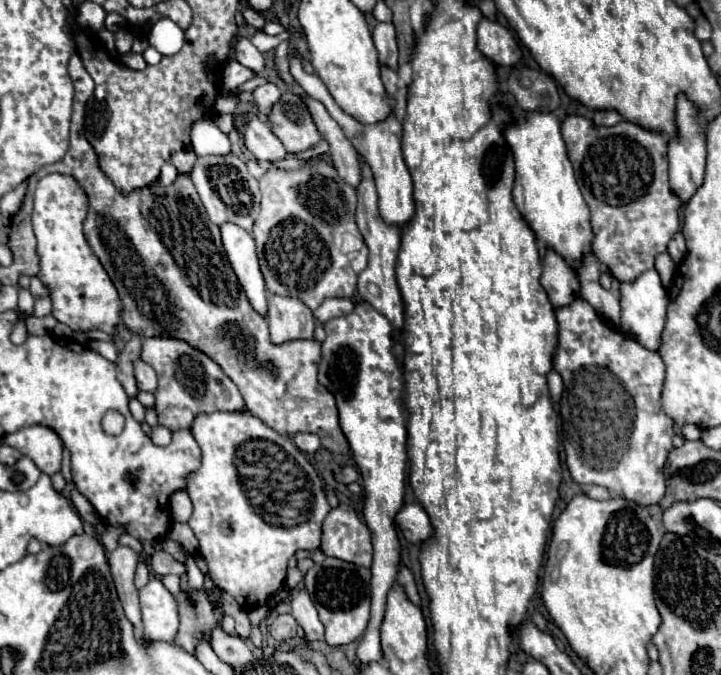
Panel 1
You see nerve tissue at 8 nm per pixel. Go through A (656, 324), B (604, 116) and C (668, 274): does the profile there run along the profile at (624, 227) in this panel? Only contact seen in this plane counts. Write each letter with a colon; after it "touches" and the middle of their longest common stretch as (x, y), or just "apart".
A: touches (637, 277)
B: touches (606, 125)
C: touches (656, 256)

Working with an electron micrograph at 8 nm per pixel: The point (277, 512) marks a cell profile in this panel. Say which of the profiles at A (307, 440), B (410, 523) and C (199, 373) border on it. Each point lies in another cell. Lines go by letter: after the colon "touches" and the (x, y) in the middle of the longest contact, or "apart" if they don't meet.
A: touches (298, 448)
B: apart
C: touches (213, 411)

